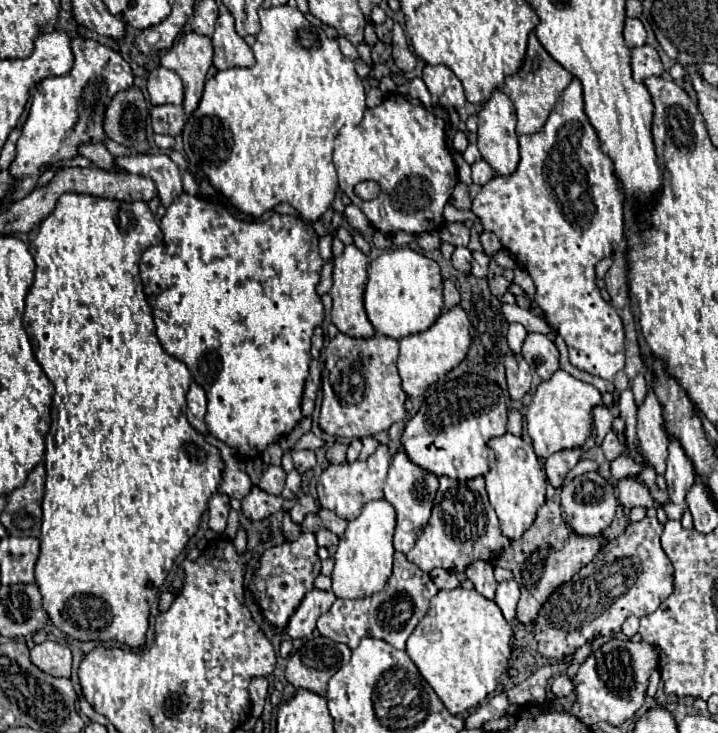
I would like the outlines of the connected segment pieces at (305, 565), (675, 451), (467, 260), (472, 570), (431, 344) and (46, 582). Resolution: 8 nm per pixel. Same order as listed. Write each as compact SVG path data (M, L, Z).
M302 532L296 542L284 542L264 552L260 560L260 568L254 574L250 590L254 592L258 606L262 608L268 622L272 622L278 630L288 624L288 618L298 608L300 600L314 586L314 578L320 574L320 558L316 556L316 538L312 532Z
M678 438L670 440L668 446L668 468L666 468L666 482L668 482L668 496L670 496L670 504L664 506L668 518L672 520L680 520L684 510L686 510L686 502L684 496L686 492L692 488L694 480L696 480L696 470L692 460L688 458L688 454L684 452L682 444L678 442Z
M456 248L454 254L452 254L452 266L458 270L458 272L470 272L472 268L472 254L468 248Z
M478 560L466 568L466 576L474 584L474 590L488 600L494 600L494 592L496 592L496 580L494 580L492 570L494 570L494 566L490 562L482 562L482 560Z
M454 306L438 316L438 320L424 332L410 334L400 340L398 374L402 378L402 390L412 398L426 392L440 376L456 368L468 354L470 348L470 320L462 306Z
M62 194L54 212L40 222L38 234L30 242L30 254L36 262L36 278L26 296L26 310L22 316L24 330L30 336L34 356L50 382L56 388L54 406L52 406L52 426L46 434L46 490L42 500L42 538L40 538L40 558L36 564L36 584L44 598L44 608L50 620L68 636L76 640L116 640L130 648L140 648L146 640L148 630L148 598L158 596L158 588L166 580L168 570L172 568L176 556L184 550L192 534L196 534L200 518L208 508L210 496L218 490L222 480L222 458L218 450L206 442L206 438L196 432L186 420L186 392L192 384L192 376L186 364L170 356L158 336L152 316L152 308L142 290L138 264L142 252L154 244L162 242L162 232L154 214L146 202L120 202L98 198L90 194Z

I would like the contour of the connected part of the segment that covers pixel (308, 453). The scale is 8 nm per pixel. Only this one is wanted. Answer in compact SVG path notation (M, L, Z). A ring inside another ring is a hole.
M300 450L300 452L292 452L292 460L294 460L294 466L300 474L304 474L306 470L314 468L316 466L316 454L312 450Z

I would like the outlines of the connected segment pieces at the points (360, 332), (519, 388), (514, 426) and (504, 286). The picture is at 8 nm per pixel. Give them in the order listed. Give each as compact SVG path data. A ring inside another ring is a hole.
M346 244L342 256L334 258L334 268L332 268L332 288L330 288L330 296L334 302L332 322L340 332L354 338L366 338L374 334L374 328L364 312L364 302L362 302L366 286L366 266L368 266L366 254L362 254L354 244Z
M514 352L506 354L504 364L506 364L506 380L508 380L510 398L520 400L530 390L530 382L532 382L530 366L522 354L514 354Z
M510 408L508 412L508 430L516 436L522 434L522 414L516 408Z
M492 276L488 278L488 286L490 286L490 292L498 298L504 296L504 292L508 290L508 280L504 276Z

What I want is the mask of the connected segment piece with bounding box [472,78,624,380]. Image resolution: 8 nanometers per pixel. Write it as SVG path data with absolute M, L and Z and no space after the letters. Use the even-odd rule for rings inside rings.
M574 78L574 80L570 82L570 86L562 92L558 108L548 116L548 120L546 120L546 124L542 126L542 130L538 130L536 134L522 134L522 136L518 138L518 142L520 142L520 164L518 164L516 172L510 174L510 176L494 176L486 186L482 186L482 192L480 192L480 194L474 198L474 202L472 202L472 212L480 218L484 230L494 232L494 234L500 238L502 246L508 248L508 250L512 252L512 256L516 258L518 266L522 266L522 268L532 276L534 286L536 286L536 296L534 296L534 300L536 300L538 308L542 310L542 314L544 314L546 322L550 324L550 328L554 328L554 330L562 336L562 340L566 342L568 354L570 354L570 364L576 366L578 370L584 370L584 372L594 374L594 376L600 376L600 378L604 378L604 380L614 380L616 372L624 370L624 326L622 326L622 320L620 320L620 316L616 314L616 310L614 310L612 306L608 306L608 304L602 300L600 290L598 290L598 286L596 286L594 266L596 266L602 258L612 256L614 246L618 246L620 240L624 238L624 196L622 196L620 182L618 182L618 178L616 178L616 174L614 174L614 164L612 164L612 160L602 152L602 148L600 148L600 138L598 138L596 130L592 128L592 124L590 124L586 112L584 112L582 82L580 82L578 78Z

